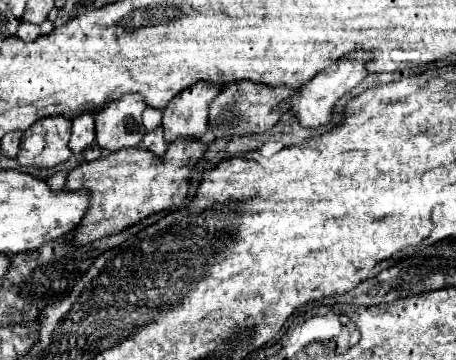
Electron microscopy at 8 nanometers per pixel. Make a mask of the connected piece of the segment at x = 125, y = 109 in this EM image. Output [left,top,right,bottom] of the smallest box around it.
[96,94,146,152]

